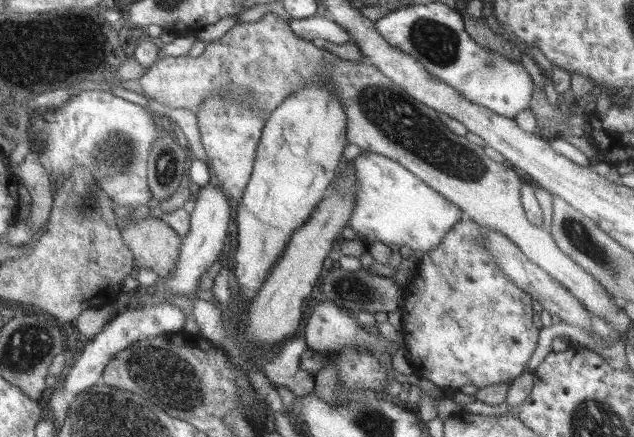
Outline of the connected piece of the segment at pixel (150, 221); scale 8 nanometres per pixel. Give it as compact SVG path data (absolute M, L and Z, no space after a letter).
M147 217L139 223L129 223L121 233L127 249L135 253L137 269L149 267L159 279L169 277L179 261L181 237L175 229L169 229L161 219Z

